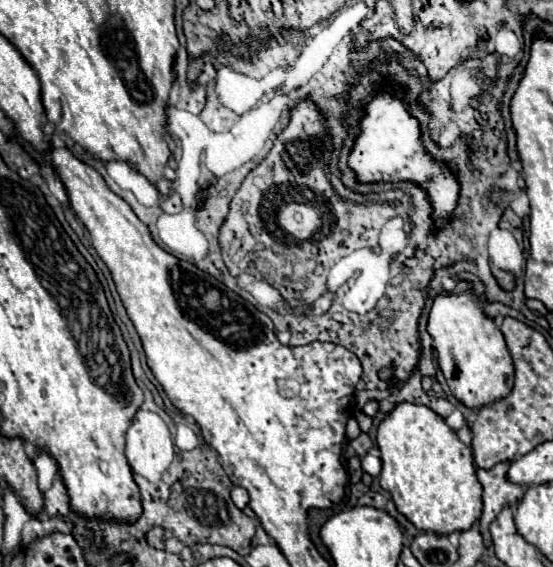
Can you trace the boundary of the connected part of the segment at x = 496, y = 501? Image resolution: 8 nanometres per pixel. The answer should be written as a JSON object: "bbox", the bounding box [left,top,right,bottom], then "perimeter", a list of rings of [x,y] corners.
{"bbox":[477,462,525,548],"perimeter":[[[501,462],[495,468],[491,468],[489,472],[477,470],[479,482],[483,486],[483,514],[479,518],[479,530],[483,536],[485,548],[489,548],[493,544],[491,534],[489,534],[489,524],[497,518],[501,508],[517,504],[525,496],[525,486],[515,484],[507,478],[509,464],[511,462]]]}

